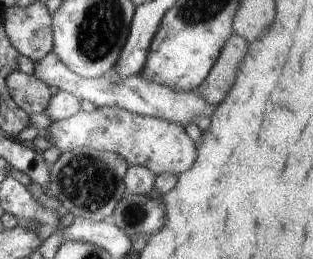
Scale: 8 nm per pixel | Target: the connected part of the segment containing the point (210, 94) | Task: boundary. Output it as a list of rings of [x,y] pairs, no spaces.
[[[235,33],[229,36],[205,80],[193,91],[213,106],[219,104],[233,86],[239,64],[248,50],[248,44],[245,38]]]

